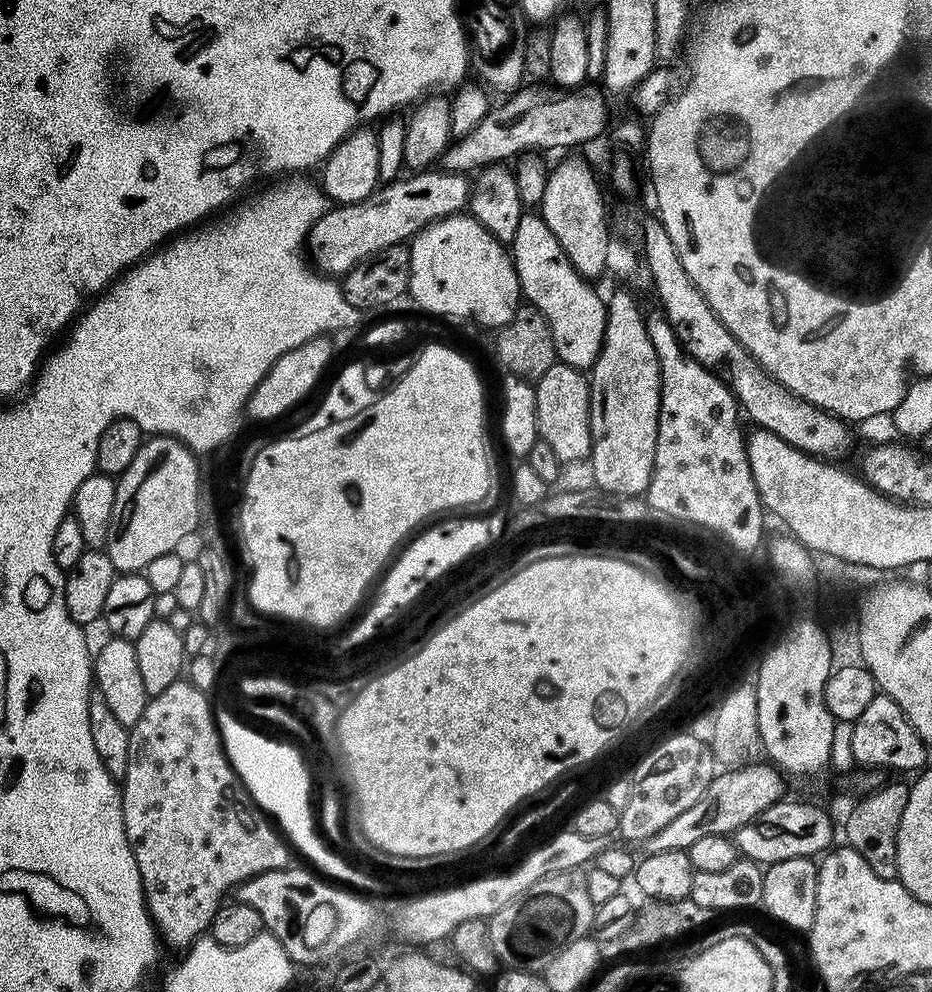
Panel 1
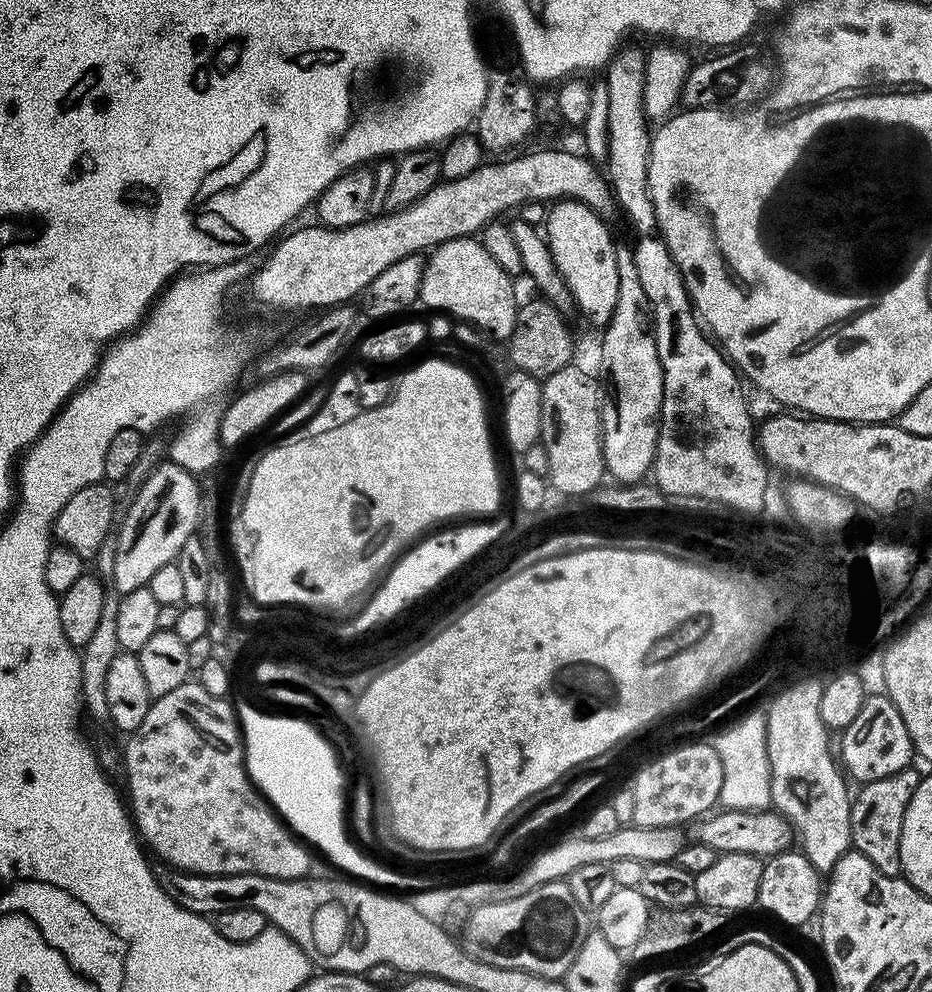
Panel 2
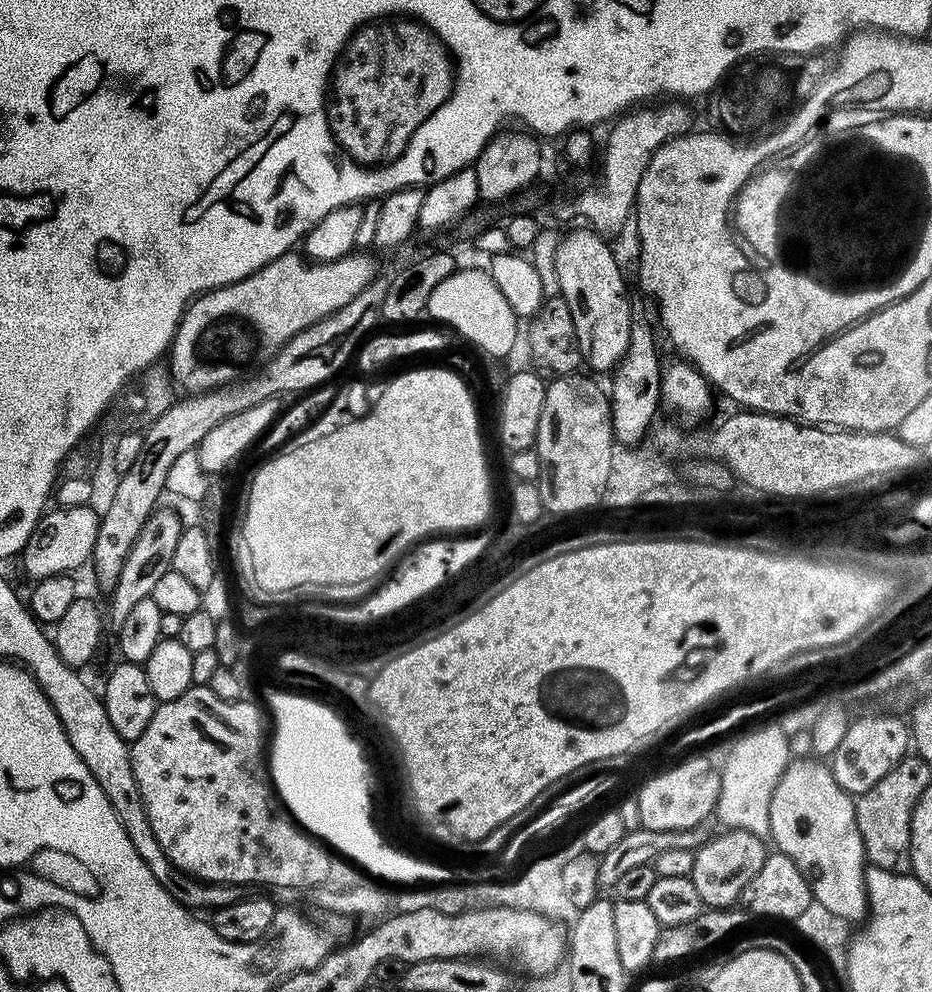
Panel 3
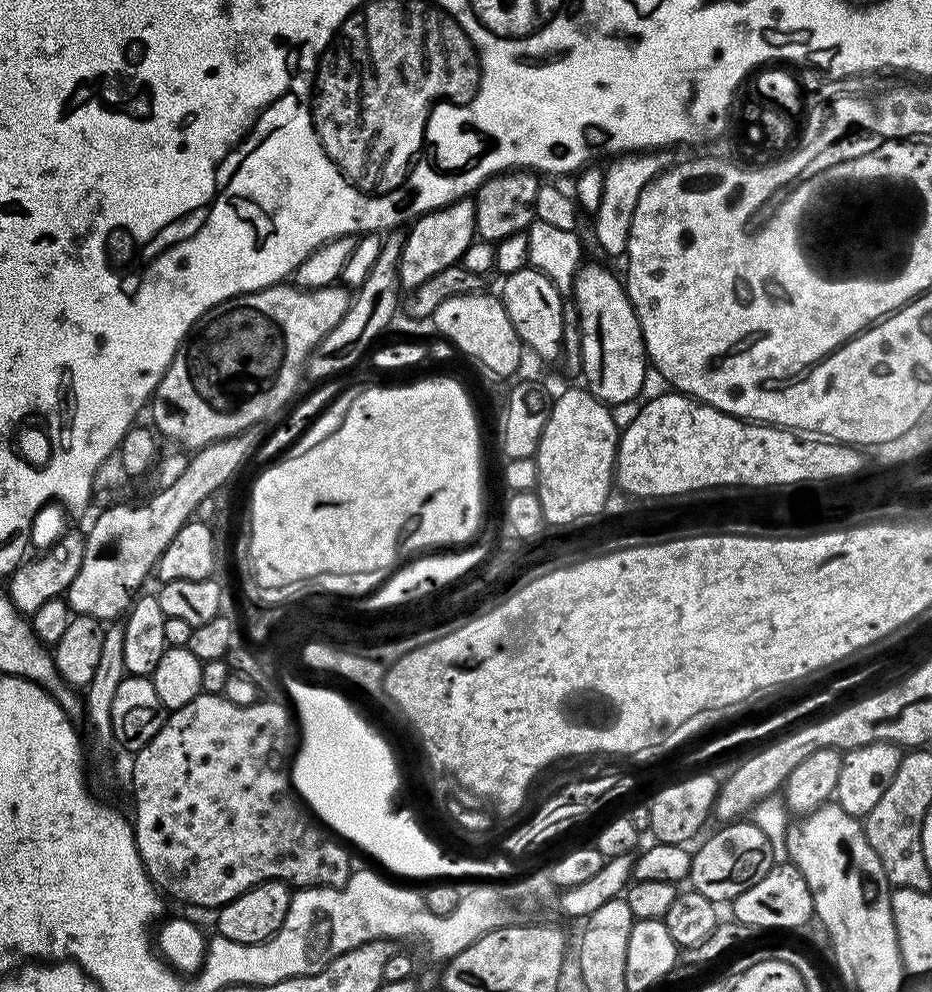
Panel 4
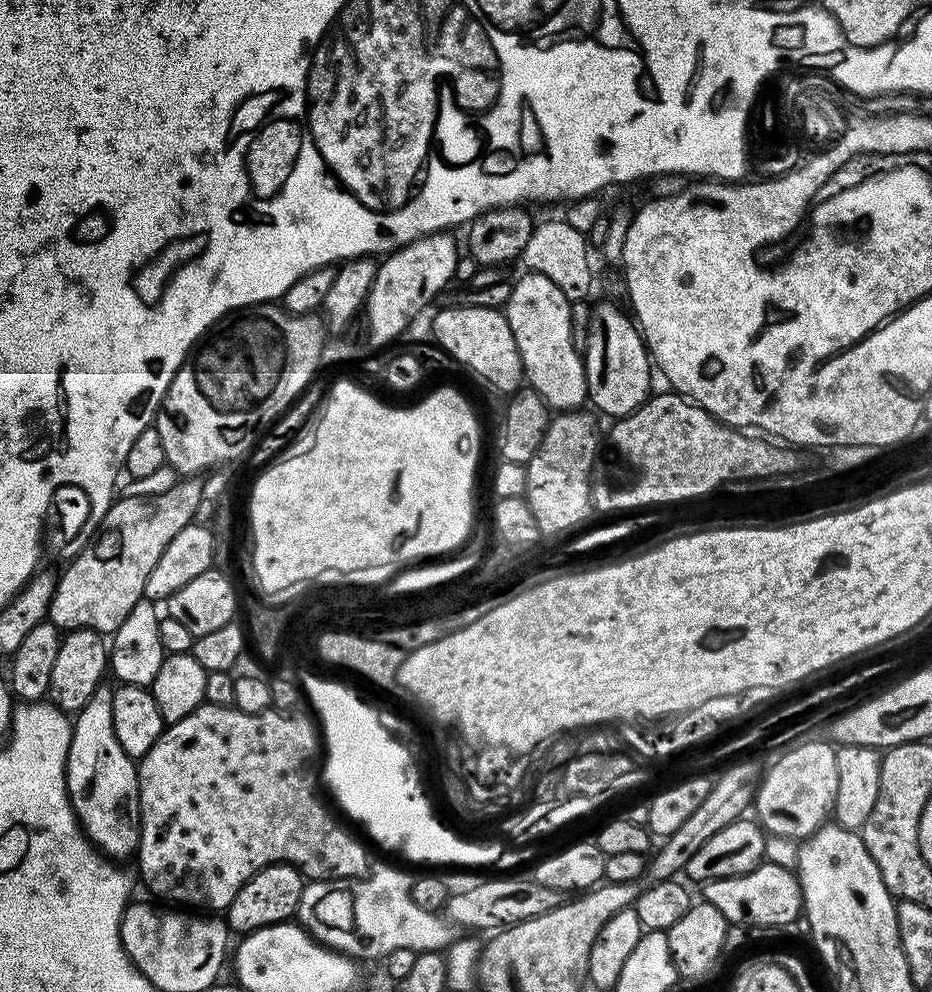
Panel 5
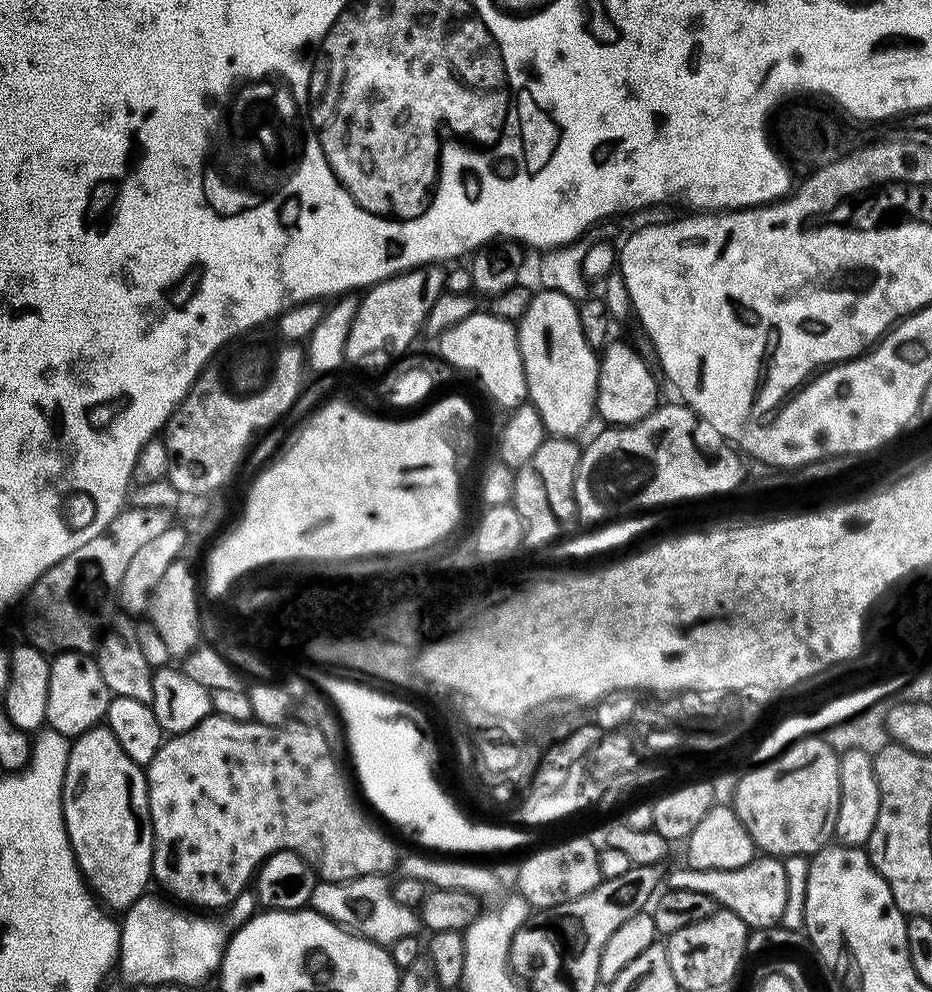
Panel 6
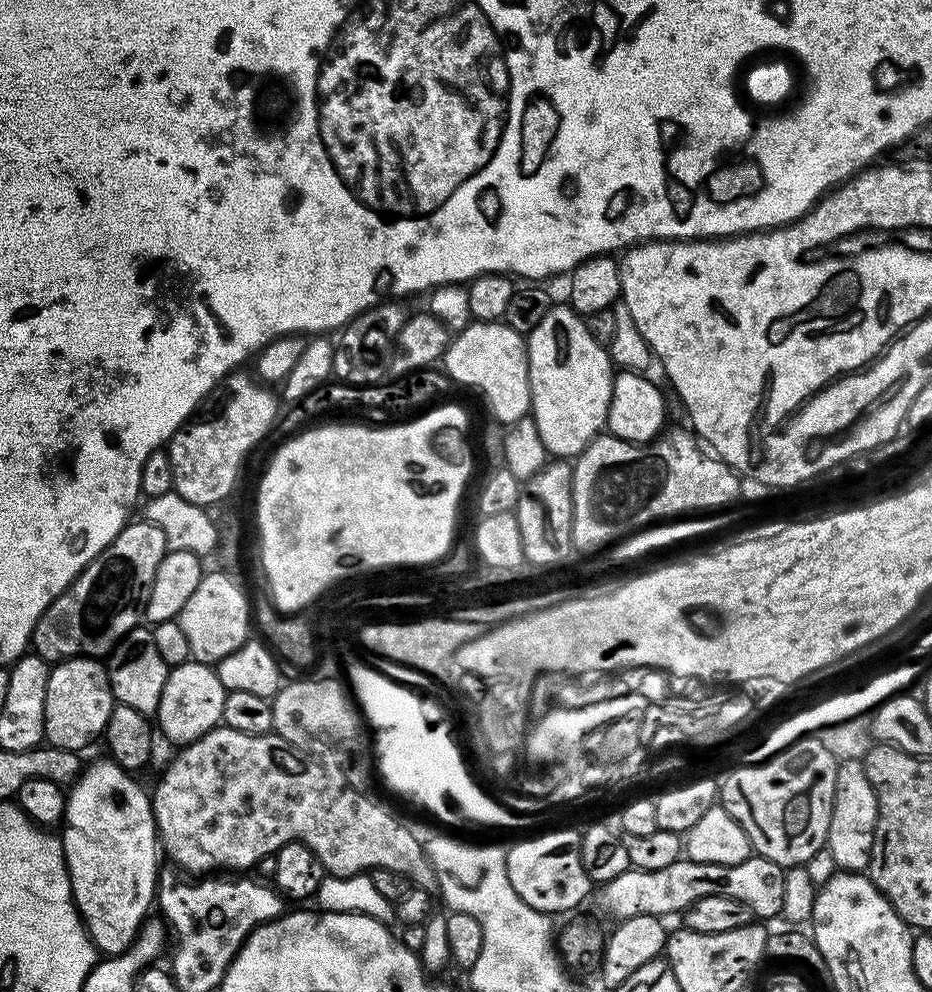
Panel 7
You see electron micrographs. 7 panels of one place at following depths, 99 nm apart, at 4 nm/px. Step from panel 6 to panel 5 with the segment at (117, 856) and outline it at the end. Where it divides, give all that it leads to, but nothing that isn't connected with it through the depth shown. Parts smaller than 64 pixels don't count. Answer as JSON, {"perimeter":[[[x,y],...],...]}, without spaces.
{"perimeter":[[[107,686],[96,688],[94,694],[75,713],[72,726],[72,737],[68,747],[68,762],[66,775],[68,778],[68,800],[84,835],[103,855],[109,858],[129,856],[140,847],[140,787],[136,777],[137,765],[133,757],[122,750],[118,742],[118,734],[114,734],[114,708],[112,702],[113,689]]]}

